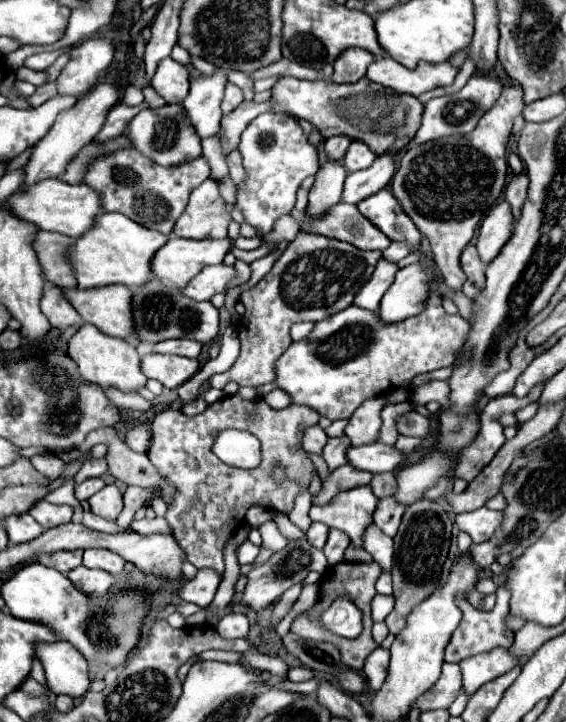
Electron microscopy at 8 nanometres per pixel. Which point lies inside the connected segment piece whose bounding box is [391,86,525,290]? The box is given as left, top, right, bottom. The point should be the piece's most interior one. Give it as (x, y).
(446, 186)

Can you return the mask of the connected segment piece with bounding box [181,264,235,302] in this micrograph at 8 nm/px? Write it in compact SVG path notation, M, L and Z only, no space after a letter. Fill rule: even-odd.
M225 264L207 266L201 274L197 274L181 292L189 296L191 300L211 300L213 294L225 292L227 282L235 276L235 268L229 268Z

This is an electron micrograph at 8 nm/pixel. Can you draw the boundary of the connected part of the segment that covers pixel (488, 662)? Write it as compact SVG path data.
M495 648L487 654L477 654L471 658L465 658L459 666L463 672L463 692L475 694L485 682L495 680L497 676L509 672L517 660L509 654L505 648Z

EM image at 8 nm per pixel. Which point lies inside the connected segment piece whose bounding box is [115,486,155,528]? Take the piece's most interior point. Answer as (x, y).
(134, 498)

